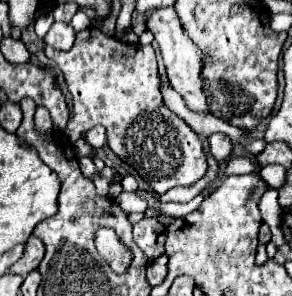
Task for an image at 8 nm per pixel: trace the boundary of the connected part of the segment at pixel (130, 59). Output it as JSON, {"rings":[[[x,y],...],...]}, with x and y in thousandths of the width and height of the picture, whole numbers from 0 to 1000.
{"rings":[[[295,95],[267,108],[240,169],[199,176],[151,149],[151,176],[199,216],[247,318],[247,399],[219,439],[247,486],[308,426],[356,426],[370,500],[452,561],[534,655],[562,655],[596,628],[658,628],[699,601],[712,554],[685,466],[623,399],[562,358],[521,155],[425,149],[390,122],[349,115],[336,95]]]}

